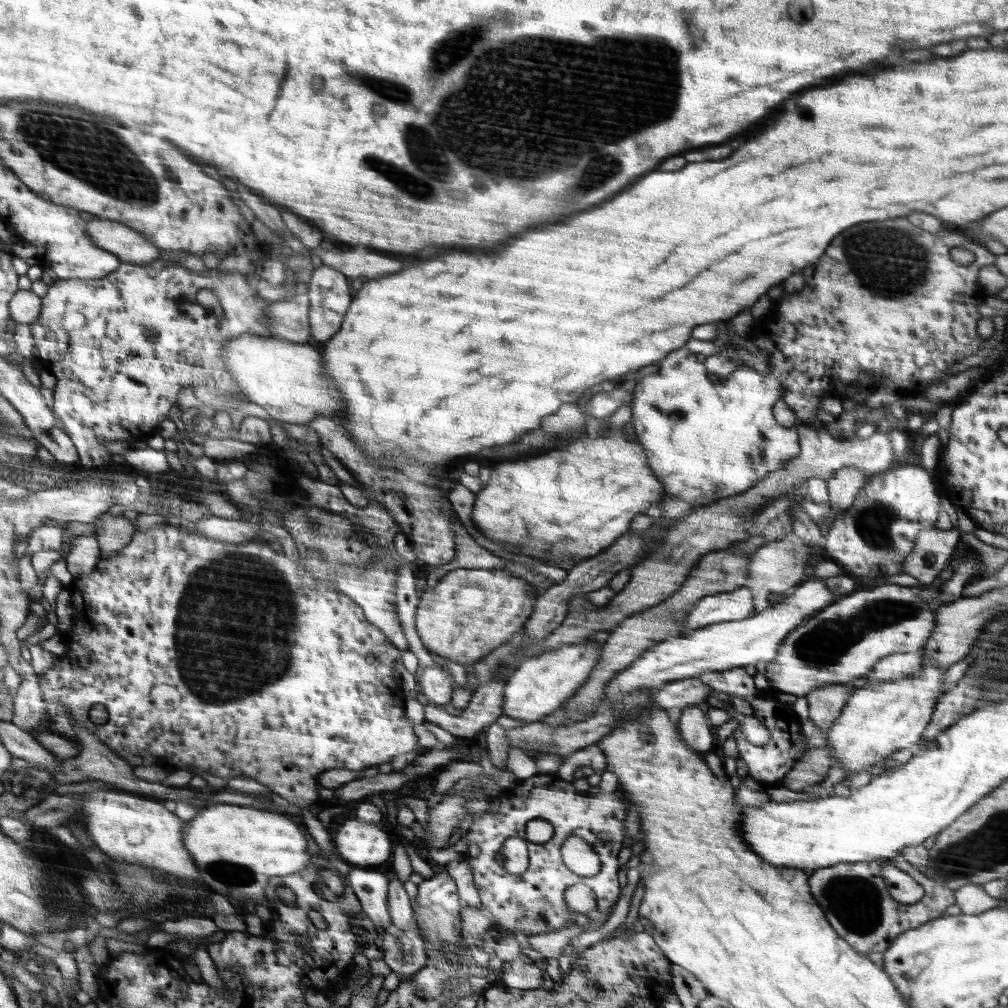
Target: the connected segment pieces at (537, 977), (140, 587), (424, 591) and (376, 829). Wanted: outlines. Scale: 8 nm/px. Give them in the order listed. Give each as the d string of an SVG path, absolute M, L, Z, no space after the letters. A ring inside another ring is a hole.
M520 958L505 962L500 973L502 982L509 984L510 988L522 988L522 990L543 988L544 971L528 959Z
M170 524L156 526L147 532L138 531L134 541L124 551L111 558L103 556L96 572L74 577L73 583L66 586L65 590L71 594L74 624L70 632L62 635L67 651L61 656L58 665L43 675L45 684L42 691L44 691L44 699L46 699L46 709L48 709L50 721L52 721L51 731L66 739L76 741L76 744L80 746L82 744L78 740L72 718L68 718L68 713L86 724L90 730L94 730L104 743L108 743L116 753L134 766L158 764L158 766L168 766L172 770L186 770L188 766L194 764L220 778L226 778L228 781L236 776L248 776L260 784L268 786L272 792L280 794L290 804L298 804L298 806L308 806L318 798L316 786L320 786L320 784L316 784L314 776L318 776L322 770L347 768L361 772L371 766L377 767L385 762L391 763L396 756L416 750L418 738L414 734L412 724L406 720L402 688L394 678L394 668L402 662L400 649L392 645L385 633L380 632L376 625L372 626L368 622L362 607L356 606L356 602L350 597L337 592L336 589L328 588L324 582L312 578L312 575L304 570L302 563L300 566L296 566L296 562L292 562L290 558L274 554L270 546L256 544L255 540L252 540L250 544L248 542L224 542L205 535L198 535L192 528L184 530ZM282 646L286 646L290 664L284 664ZM158 684L178 686L180 692L184 694L182 706L176 708L174 712L162 712L160 708L156 708L150 694ZM98 704L104 704L110 710L110 722L104 724L92 722L90 712Z
M459 568L440 576L440 582L434 586L421 587L420 602L417 605L415 625L418 635L427 650L443 659L450 659L458 665L474 665L482 658L494 652L494 648L506 643L520 628L524 629L524 622L530 619L536 604L534 586L526 580L512 576L510 572L502 570L482 570Z
M348 820L334 836L338 855L349 865L368 866L388 860L392 854L390 836L376 824Z

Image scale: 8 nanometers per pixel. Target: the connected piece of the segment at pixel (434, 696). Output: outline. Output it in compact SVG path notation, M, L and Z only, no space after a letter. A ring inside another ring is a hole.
M445 665L438 668L426 668L422 672L420 686L422 693L428 699L430 704L443 706L450 703L452 698L452 688L457 683L449 673Z

